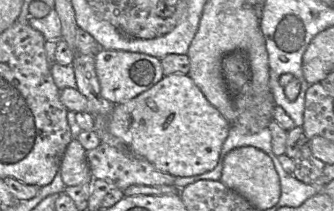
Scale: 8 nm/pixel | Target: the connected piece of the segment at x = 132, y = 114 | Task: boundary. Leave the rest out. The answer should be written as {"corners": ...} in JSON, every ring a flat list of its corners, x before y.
{"corners":[[175,73,163,76,153,87,136,97,115,104,108,128,112,135,124,141,137,156,147,160,156,169,174,177,190,177,215,168,230,125,188,74]]}

